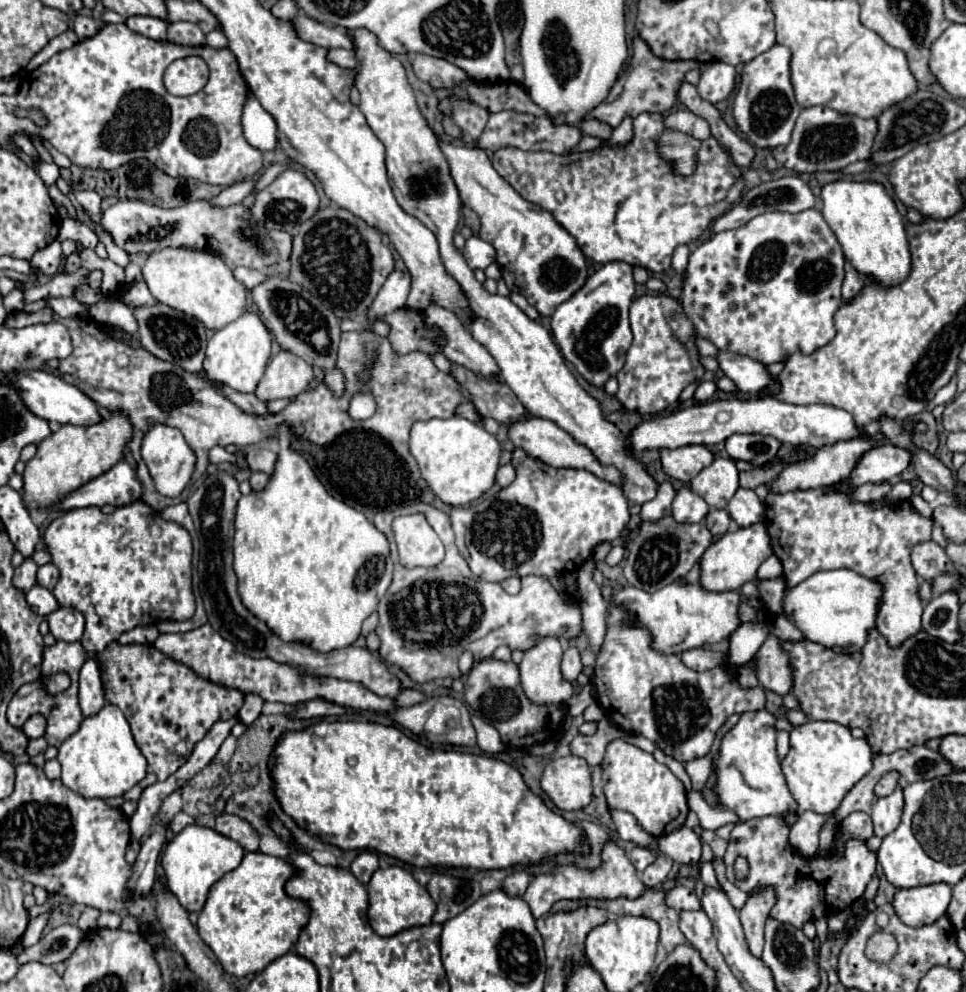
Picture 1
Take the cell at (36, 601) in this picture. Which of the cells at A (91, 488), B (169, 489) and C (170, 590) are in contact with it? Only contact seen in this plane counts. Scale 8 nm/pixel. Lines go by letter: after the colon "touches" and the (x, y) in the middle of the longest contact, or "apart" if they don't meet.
A: apart
B: apart
C: touches (56, 598)

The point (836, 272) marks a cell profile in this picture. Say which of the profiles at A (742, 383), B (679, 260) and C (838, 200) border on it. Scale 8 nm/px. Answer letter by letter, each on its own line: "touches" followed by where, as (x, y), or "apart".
A: touches (744, 354)
B: touches (687, 263)
C: touches (832, 231)

